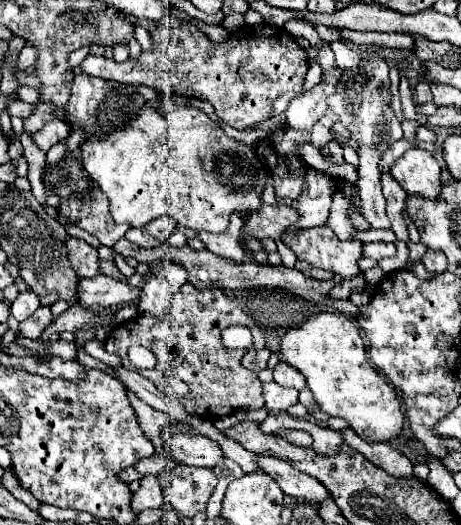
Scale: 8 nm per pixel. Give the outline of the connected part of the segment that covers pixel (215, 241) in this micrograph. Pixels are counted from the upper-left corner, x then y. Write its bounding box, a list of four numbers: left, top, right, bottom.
[199,212,245,262]

